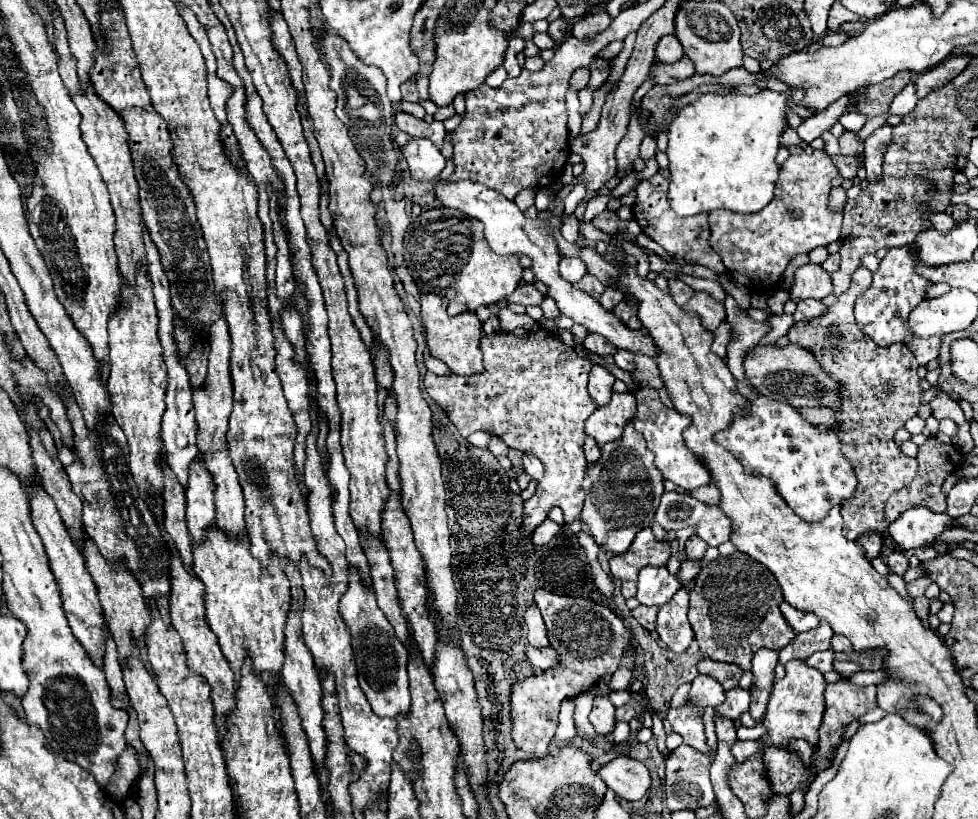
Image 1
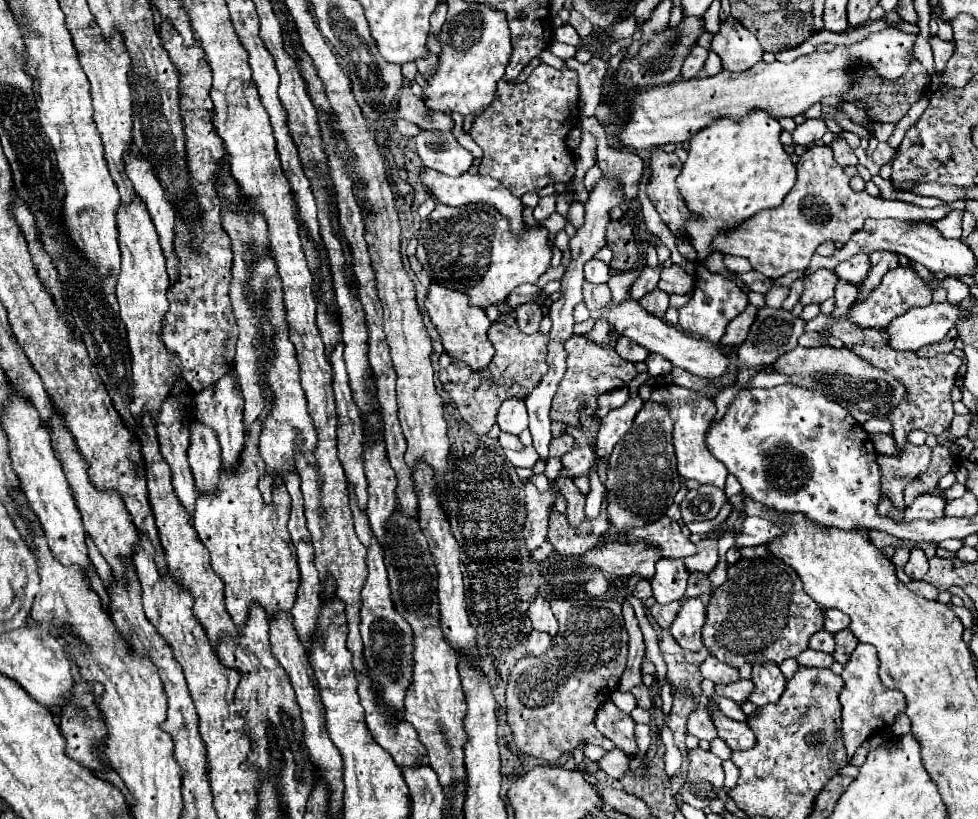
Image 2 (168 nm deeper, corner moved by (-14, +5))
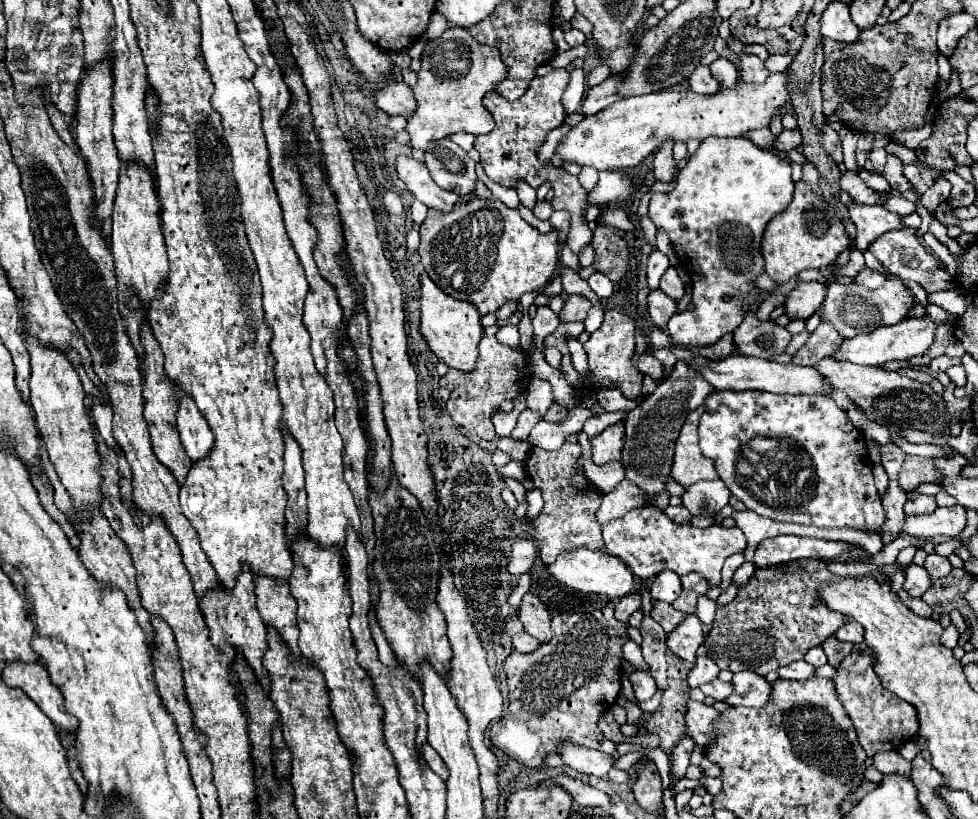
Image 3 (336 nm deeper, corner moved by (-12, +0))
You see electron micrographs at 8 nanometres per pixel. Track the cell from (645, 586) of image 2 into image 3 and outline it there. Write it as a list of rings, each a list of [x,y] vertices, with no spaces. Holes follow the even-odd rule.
[[[630,592],[628,596],[620,598],[620,602],[618,602],[616,608],[614,608],[614,616],[616,616],[616,620],[628,624],[630,614],[636,612],[636,610],[640,608],[640,602],[642,602],[642,600],[640,600],[640,594],[638,594],[638,592]]]

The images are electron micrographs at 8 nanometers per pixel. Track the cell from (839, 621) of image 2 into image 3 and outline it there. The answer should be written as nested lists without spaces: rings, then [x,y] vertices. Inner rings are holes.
[[[850,620],[848,624],[844,624],[844,626],[836,632],[836,638],[838,638],[838,640],[842,640],[842,642],[860,644],[860,642],[864,640],[864,638],[862,638],[862,634],[864,634],[862,624],[858,624],[856,620]]]

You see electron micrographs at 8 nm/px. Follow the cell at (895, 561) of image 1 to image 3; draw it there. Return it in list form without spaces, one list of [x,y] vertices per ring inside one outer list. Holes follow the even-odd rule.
[[[910,564],[906,570],[906,582],[904,582],[904,590],[912,596],[912,598],[920,598],[926,588],[930,588],[930,576],[922,566]]]

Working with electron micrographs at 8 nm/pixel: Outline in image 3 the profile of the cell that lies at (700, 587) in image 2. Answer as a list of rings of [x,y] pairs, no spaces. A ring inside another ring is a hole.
[[[682,590],[682,594],[676,598],[674,606],[684,612],[684,614],[694,614],[696,612],[696,602],[698,602],[698,594],[692,590]]]

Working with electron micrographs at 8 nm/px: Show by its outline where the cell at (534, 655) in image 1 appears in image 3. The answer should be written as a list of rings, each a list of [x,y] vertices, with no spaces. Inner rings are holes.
[[[520,632],[516,636],[512,636],[512,646],[516,652],[522,652],[522,654],[528,654],[532,650],[536,650],[540,646],[540,642],[532,636],[528,636],[526,632]]]

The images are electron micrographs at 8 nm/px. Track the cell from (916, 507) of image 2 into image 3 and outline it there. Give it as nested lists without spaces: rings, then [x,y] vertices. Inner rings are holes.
[[[916,496],[906,502],[906,514],[930,514],[936,510],[936,500],[932,496]]]

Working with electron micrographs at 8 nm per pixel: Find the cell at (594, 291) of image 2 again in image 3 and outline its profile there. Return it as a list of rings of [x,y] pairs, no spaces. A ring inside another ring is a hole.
[[[568,296],[564,302],[564,308],[558,314],[560,322],[574,322],[574,320],[584,320],[588,310],[592,308],[590,300],[584,296]]]

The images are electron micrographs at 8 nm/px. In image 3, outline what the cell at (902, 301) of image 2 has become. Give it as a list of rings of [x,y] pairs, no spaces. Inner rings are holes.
[[[886,280],[884,286],[878,290],[866,290],[864,286],[858,284],[834,282],[826,290],[826,300],[822,304],[822,320],[832,322],[842,338],[852,338],[856,334],[874,332],[880,326],[898,324],[908,316],[910,308],[912,308],[912,294],[898,280]]]

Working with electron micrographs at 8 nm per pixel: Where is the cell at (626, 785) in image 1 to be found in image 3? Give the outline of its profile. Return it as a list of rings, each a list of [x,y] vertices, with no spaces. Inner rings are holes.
[[[572,740],[560,742],[558,754],[560,754],[564,766],[570,766],[582,774],[598,776],[598,778],[604,778],[614,762],[612,756],[606,756],[602,752],[596,752],[596,750],[588,750],[588,748],[578,746],[578,744],[572,744]]]

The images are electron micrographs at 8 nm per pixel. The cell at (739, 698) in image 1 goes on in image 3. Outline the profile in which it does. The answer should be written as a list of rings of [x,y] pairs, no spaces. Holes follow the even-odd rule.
[[[712,680],[708,684],[702,684],[700,690],[706,694],[706,696],[712,696],[714,700],[724,700],[732,694],[732,684],[730,682],[722,682],[722,680]]]

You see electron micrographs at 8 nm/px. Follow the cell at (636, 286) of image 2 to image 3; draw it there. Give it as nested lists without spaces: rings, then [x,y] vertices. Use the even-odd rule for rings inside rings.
[[[654,250],[654,252],[648,256],[648,286],[650,286],[650,290],[658,288],[658,282],[660,282],[662,274],[666,272],[668,266],[670,266],[668,256],[662,254],[660,250]]]

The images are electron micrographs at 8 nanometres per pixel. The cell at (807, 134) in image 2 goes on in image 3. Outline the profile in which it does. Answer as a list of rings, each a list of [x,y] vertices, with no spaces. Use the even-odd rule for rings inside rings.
[[[796,128],[796,130],[782,130],[782,134],[778,134],[776,138],[774,138],[774,148],[776,150],[784,150],[784,152],[790,152],[790,150],[794,150],[794,148],[798,148],[802,144],[802,134],[800,134],[800,130]]]

